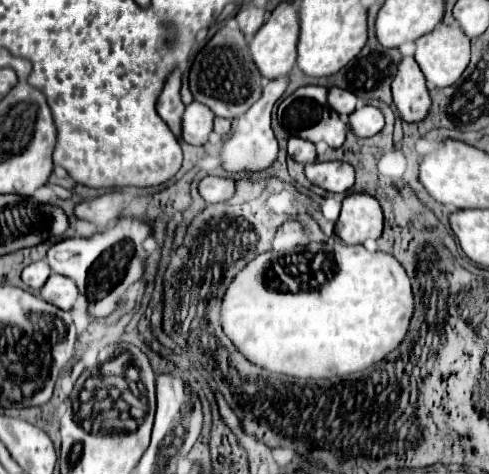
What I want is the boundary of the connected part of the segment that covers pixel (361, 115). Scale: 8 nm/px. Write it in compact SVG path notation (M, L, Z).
M363 105L349 115L349 127L357 137L373 137L383 129L383 125L383 113L371 105Z

